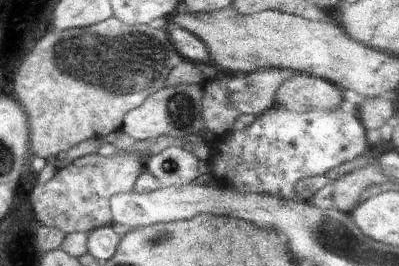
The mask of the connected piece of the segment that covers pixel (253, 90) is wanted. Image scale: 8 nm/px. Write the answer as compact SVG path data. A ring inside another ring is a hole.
M266 69L266 71L256 71L252 75L242 77L232 77L226 81L228 91L232 95L234 109L240 113L252 113L260 115L264 109L270 109L274 105L276 89L294 77L292 69Z

